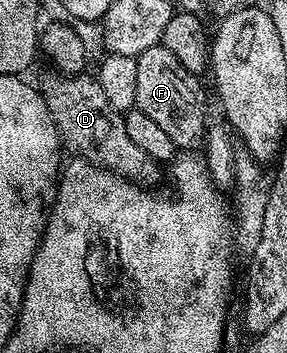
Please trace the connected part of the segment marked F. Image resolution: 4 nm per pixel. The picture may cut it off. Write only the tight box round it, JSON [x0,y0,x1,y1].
[135,43,207,151]

